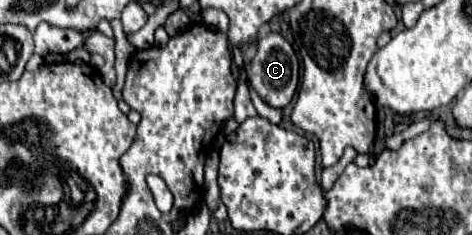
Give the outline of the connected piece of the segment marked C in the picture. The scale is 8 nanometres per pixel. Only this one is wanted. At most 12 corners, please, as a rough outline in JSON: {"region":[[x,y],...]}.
{"region":[[281,33],[257,41],[249,79],[283,109],[299,85],[299,59]]}

